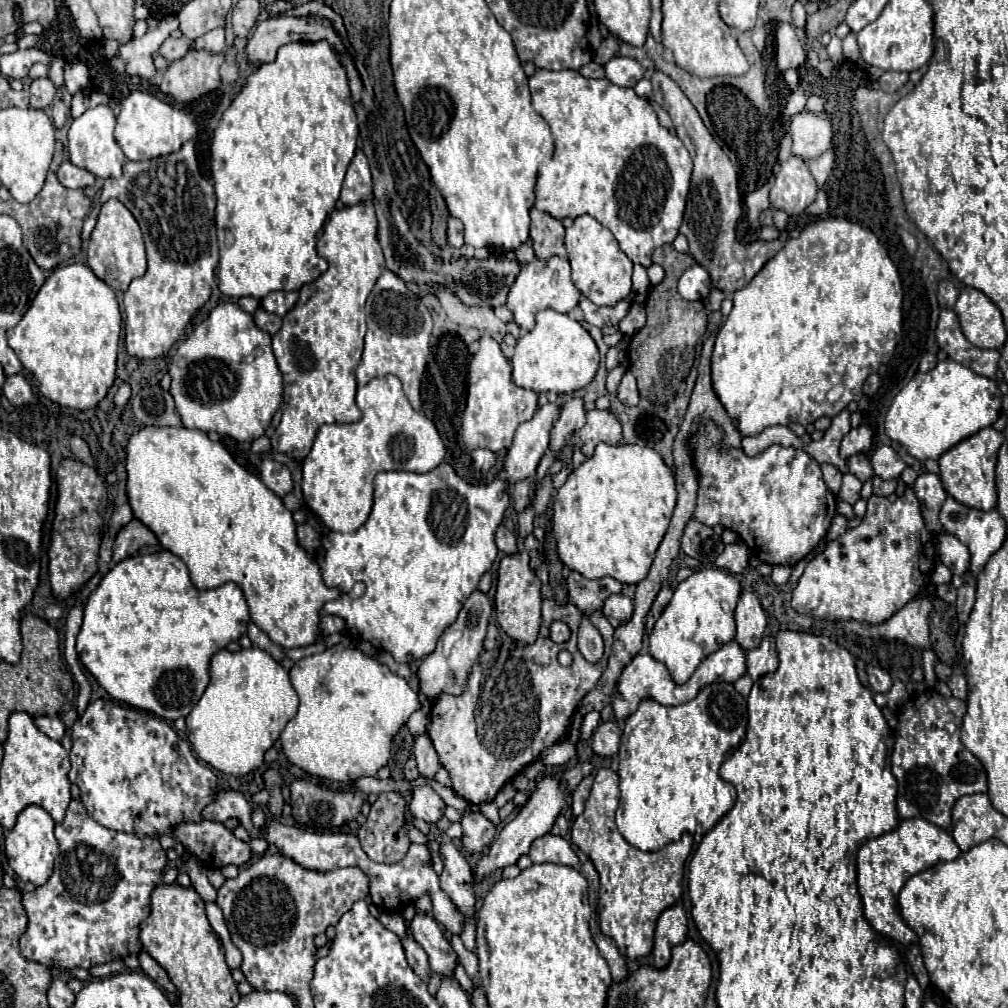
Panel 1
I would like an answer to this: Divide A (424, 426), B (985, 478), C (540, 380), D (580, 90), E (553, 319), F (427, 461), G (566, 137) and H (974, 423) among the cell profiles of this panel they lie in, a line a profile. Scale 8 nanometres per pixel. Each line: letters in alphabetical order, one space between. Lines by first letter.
A F
B
C E
D G
H

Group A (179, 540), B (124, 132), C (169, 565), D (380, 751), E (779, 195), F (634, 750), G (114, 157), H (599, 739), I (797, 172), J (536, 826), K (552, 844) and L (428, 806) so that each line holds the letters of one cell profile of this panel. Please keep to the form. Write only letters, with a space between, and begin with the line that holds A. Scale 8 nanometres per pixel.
A
B
C
D
E I
F
G
H
J
K
L

